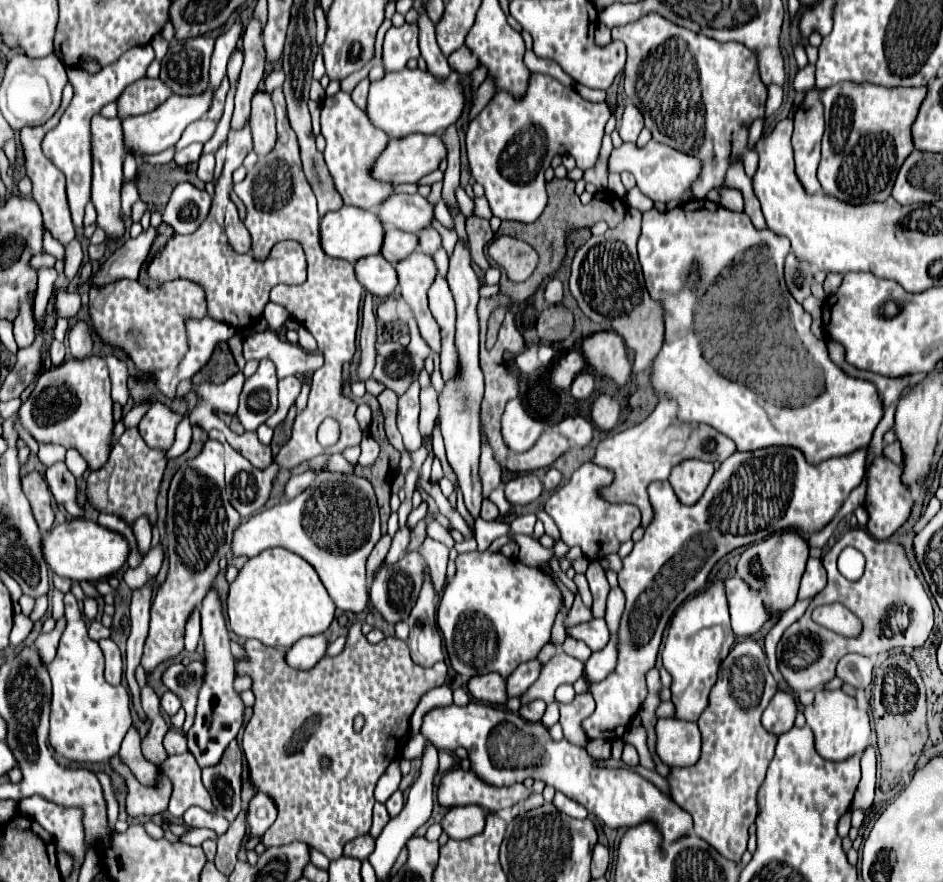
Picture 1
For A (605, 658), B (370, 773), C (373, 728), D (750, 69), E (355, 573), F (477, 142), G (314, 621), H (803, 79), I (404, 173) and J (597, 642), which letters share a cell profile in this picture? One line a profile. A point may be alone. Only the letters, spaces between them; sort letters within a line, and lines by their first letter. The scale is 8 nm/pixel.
A
B C
D
E
F
G
H
I
J

